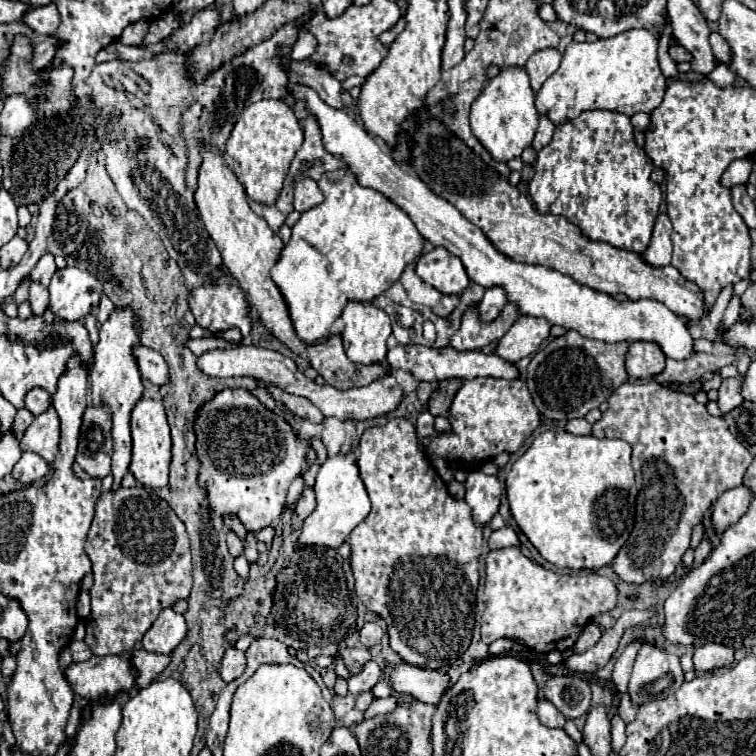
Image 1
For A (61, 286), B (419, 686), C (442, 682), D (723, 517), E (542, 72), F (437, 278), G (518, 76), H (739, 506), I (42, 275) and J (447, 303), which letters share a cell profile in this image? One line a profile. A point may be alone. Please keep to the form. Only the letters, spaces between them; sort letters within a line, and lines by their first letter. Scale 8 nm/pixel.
A
B C
D H
E
F
G
I
J

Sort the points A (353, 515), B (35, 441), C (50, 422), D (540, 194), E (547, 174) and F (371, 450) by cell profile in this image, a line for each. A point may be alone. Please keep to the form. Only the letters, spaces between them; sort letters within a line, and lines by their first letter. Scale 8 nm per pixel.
A
B C
D E
F

